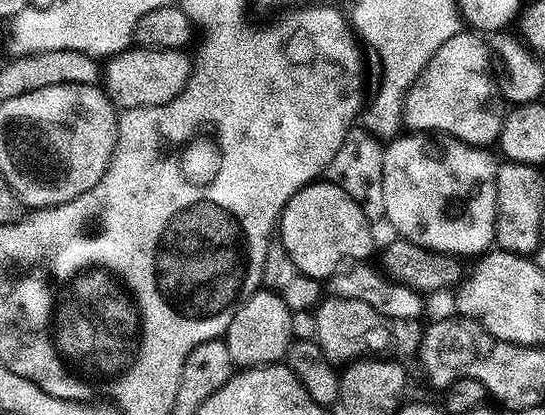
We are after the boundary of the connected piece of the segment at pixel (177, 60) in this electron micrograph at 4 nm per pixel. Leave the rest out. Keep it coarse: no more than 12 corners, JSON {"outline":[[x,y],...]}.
{"outline":[[132,46],[105,64],[116,109],[173,102],[190,82],[183,50]]}

